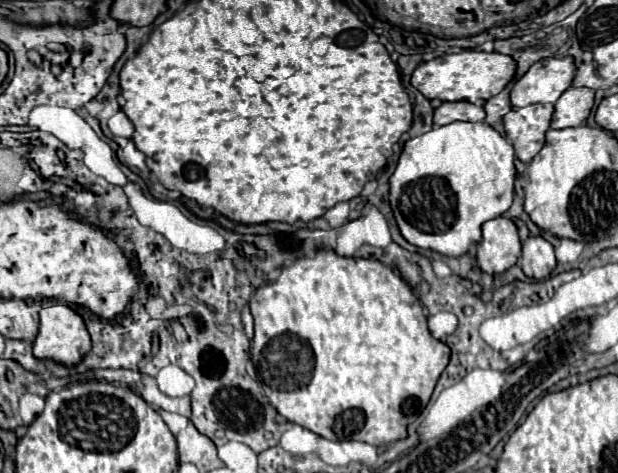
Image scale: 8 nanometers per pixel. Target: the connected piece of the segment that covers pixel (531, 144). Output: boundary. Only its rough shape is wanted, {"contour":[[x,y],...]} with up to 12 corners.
{"contour":[[553,104],[505,116],[505,136],[521,162],[545,144]]}

